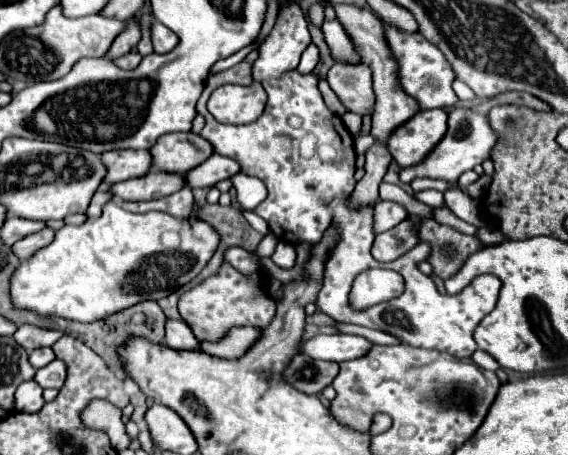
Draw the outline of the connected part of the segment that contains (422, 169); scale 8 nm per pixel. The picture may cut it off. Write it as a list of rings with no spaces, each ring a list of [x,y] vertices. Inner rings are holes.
[[[452,108],[448,114],[448,132],[444,140],[432,150],[418,166],[402,168],[400,180],[402,182],[412,182],[414,178],[426,176],[426,178],[442,178],[448,182],[458,182],[458,176],[466,170],[472,170],[474,166],[482,164],[492,156],[494,146],[498,144],[498,134],[488,122],[488,116],[472,110],[472,108]]]

